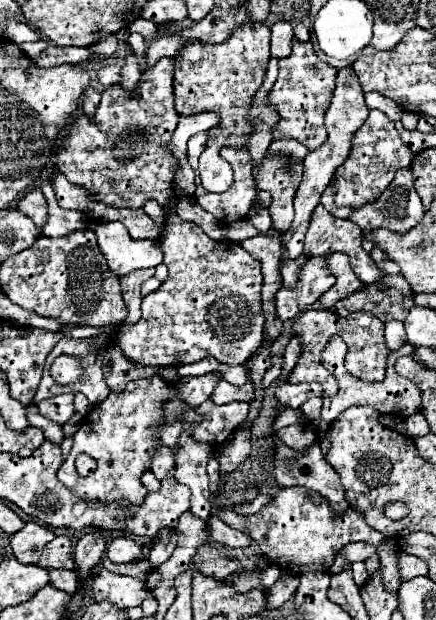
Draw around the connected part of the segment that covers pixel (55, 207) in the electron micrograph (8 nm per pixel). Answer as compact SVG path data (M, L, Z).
M43 183L41 191L49 201L49 221L43 227L43 235L63 237L67 233L73 233L77 229L85 229L89 225L87 217L81 211L71 211L71 209L59 207L59 203L55 199L55 191L49 183Z

